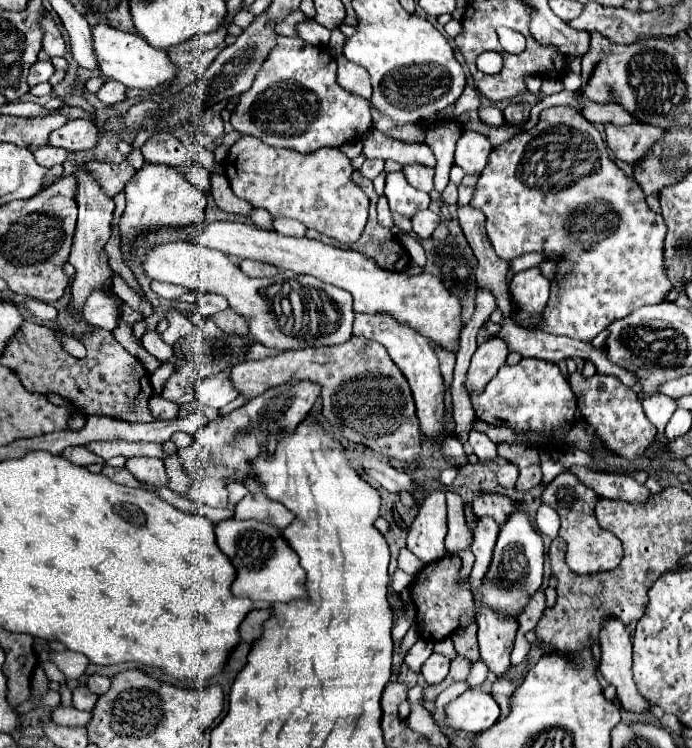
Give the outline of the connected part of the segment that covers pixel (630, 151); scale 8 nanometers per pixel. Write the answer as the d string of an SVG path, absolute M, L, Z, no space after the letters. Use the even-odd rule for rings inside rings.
M605 122L603 130L607 136L607 146L613 150L613 154L617 158L621 158L627 164L639 162L639 158L643 158L647 148L653 142L657 142L663 134L661 128L647 126L641 122L623 124L623 126L617 126L613 122Z

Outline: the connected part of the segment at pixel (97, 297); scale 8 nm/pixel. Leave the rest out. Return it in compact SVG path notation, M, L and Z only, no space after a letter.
M93 292L89 302L85 302L83 320L89 326L113 330L117 326L117 316L121 314L121 300L115 294Z

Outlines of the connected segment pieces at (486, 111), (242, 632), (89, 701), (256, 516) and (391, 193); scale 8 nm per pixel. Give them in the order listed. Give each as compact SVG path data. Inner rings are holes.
M487 106L483 110L479 110L479 118L481 122L485 122L487 126L503 126L505 120L503 120L503 112L495 106Z
M251 610L245 620L241 622L239 626L239 636L241 636L241 642L247 642L251 644L255 638L259 638L261 634L261 626L263 622L269 618L269 610Z
M79 686L79 688L73 692L73 706L75 706L77 710L93 712L95 702L97 702L97 696L95 696L93 692L89 692L87 686Z
M247 494L237 506L235 506L235 520L259 520L267 522L275 528L285 528L291 524L293 514L279 502L273 502L265 498L265 494Z
M391 172L387 176L387 184L385 184L385 196L389 200L391 210L411 218L417 210L423 210L429 206L429 194L421 192L417 188L413 188L403 172Z

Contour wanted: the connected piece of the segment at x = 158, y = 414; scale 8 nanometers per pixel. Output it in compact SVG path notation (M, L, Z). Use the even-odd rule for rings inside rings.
M161 394L151 396L149 410L157 420L171 420L171 418L177 418L177 414L179 414L179 406L175 402L165 400Z

